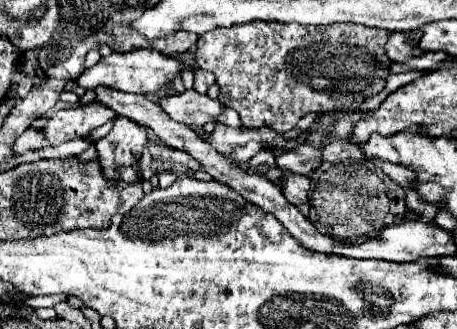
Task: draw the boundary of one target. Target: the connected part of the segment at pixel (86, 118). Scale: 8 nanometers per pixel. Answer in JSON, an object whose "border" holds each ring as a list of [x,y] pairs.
{"border":[[[101,103],[73,105],[69,109],[61,109],[53,113],[51,121],[43,129],[47,133],[49,143],[57,147],[63,141],[87,137],[91,131],[113,119],[115,119],[115,111],[107,109]]]}

